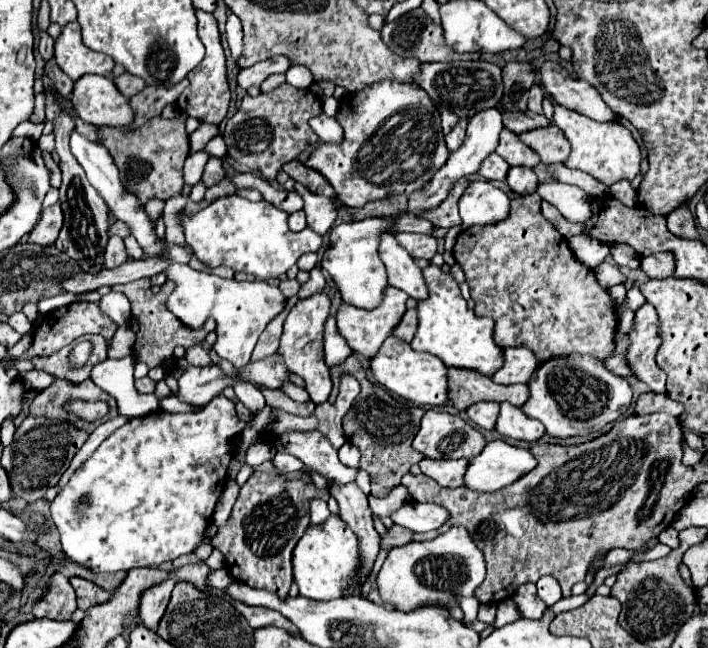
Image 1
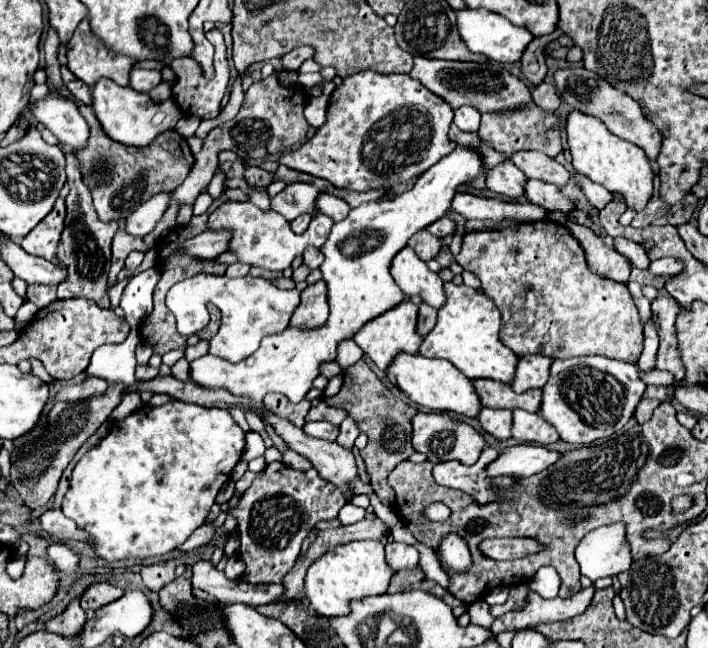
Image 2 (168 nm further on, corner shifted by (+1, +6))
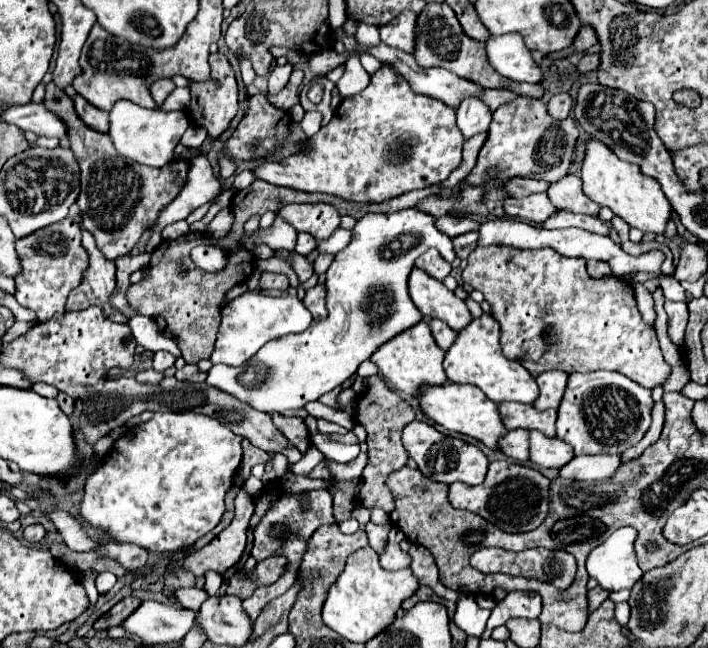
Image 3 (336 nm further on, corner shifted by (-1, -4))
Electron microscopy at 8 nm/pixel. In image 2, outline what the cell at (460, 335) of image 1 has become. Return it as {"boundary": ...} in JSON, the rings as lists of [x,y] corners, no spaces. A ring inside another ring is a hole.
{"boundary":[[[453,281],[445,283],[445,297],[445,305],[437,309],[437,323],[423,337],[419,353],[423,357],[437,357],[453,363],[469,379],[495,379],[509,383],[519,357],[499,341],[501,313],[495,309],[493,301],[475,289],[455,285]]]}

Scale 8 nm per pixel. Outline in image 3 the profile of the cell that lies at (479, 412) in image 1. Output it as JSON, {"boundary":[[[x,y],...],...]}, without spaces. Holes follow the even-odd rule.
{"boundary":[[[507,431],[501,439],[501,451],[515,461],[529,461],[529,431]]]}

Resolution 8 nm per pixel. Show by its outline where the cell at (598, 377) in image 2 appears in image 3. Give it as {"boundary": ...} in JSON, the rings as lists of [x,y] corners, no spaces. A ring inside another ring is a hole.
{"boundary":[[[615,371],[569,375],[567,395],[563,397],[563,403],[559,407],[559,417],[557,417],[557,437],[561,441],[569,443],[575,449],[575,455],[587,455],[587,453],[621,455],[625,449],[637,445],[643,439],[643,435],[647,433],[647,429],[651,425],[651,409],[653,409],[651,391],[645,387],[639,387],[635,381],[627,379],[625,375],[619,375]]]}

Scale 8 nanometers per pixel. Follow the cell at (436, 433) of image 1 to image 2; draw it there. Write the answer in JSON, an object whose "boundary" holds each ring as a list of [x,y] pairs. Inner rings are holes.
{"boundary":[[[417,413],[413,417],[413,447],[419,453],[425,453],[431,463],[457,459],[465,465],[473,465],[485,447],[483,435],[479,435],[469,423],[451,419],[447,413]]]}

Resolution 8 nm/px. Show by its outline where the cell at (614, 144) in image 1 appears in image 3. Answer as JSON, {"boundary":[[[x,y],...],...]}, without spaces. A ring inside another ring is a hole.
{"boundary":[[[597,139],[587,141],[581,181],[583,181],[583,193],[591,201],[595,201],[601,207],[609,207],[617,217],[629,223],[629,227],[635,227],[643,233],[655,233],[655,235],[665,233],[665,227],[671,221],[673,209],[667,197],[663,195],[661,187],[653,179],[643,177],[643,173],[635,165],[621,161],[607,145],[599,143]]]}

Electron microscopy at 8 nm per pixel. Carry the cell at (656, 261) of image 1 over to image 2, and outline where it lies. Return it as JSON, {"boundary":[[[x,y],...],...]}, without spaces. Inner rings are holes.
{"boundary":[[[663,257],[663,259],[657,259],[657,261],[651,261],[649,265],[649,271],[653,275],[661,275],[661,277],[669,277],[669,275],[677,275],[679,271],[683,269],[681,261],[673,259],[673,257]]]}

